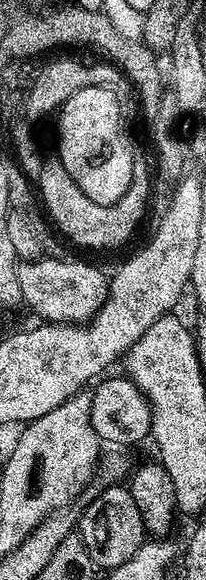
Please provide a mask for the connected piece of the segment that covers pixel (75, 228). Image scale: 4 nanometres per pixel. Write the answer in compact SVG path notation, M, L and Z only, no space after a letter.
M141 157L134 158L131 185L127 189L127 193L123 193L123 197L119 197L119 201L115 201L111 205L95 205L95 201L91 201L91 197L87 197L87 193L83 193L83 189L79 189L79 185L75 185L75 181L71 181L71 179L35 179L40 206L45 206L45 211L53 218L54 225L75 246L86 247L89 251L113 251L116 247L123 246L136 233L137 226L140 225L141 218L145 215L145 206L149 203L149 167L151 171L150 160L148 163Z

